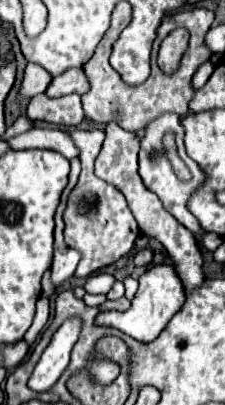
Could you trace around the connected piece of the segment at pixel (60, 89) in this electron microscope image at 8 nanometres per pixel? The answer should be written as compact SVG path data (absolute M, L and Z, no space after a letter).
M70 68L50 82L46 96L50 96L50 98L60 98L60 96L68 96L68 94L82 96L88 90L90 90L90 84L88 84L88 78L82 72L82 68Z

